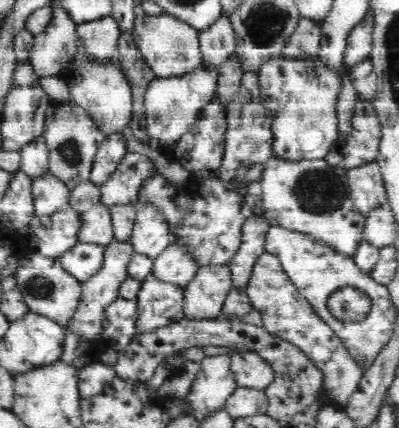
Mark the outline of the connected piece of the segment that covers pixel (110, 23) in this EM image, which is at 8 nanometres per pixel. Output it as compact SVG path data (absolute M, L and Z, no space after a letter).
M111 16L78 24L78 49L101 63L116 61L120 31L119 22Z

